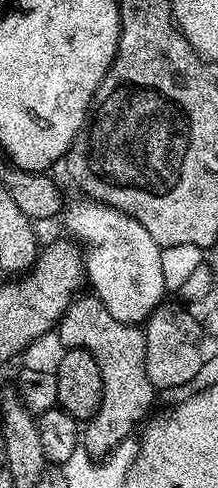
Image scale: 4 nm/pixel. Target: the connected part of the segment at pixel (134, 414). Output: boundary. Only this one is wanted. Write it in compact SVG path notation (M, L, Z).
M75 297L63 312L56 335L63 342L63 347L89 352L100 368L100 380L104 384L100 408L85 423L80 434L80 446L94 459L103 459L121 441L131 437L136 426L143 425L144 419L151 413L150 405L156 402L156 388L148 380L146 371L145 333L137 325L116 320L116 316L104 308L98 297L82 297Z

